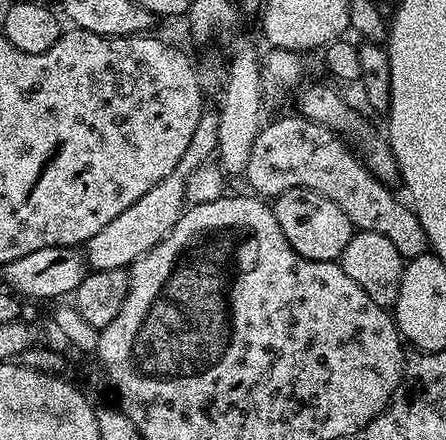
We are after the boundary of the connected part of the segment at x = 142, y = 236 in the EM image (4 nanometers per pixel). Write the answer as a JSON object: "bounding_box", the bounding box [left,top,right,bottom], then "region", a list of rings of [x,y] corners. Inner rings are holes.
{"bounding_box":[83,111,220,271],"region":[[[202,111],[199,122],[195,126],[195,134],[191,134],[191,143],[188,144],[183,158],[179,158],[179,166],[175,166],[175,170],[171,170],[171,174],[167,174],[167,178],[163,178],[163,182],[159,182],[154,188],[147,190],[147,194],[143,194],[143,198],[139,198],[139,202],[127,206],[127,210],[123,210],[123,214],[117,215],[111,222],[107,222],[107,226],[103,226],[103,230],[99,230],[99,234],[95,234],[88,240],[84,245],[83,253],[88,267],[92,271],[128,269],[140,256],[149,253],[172,230],[175,222],[187,207],[185,187],[191,174],[195,174],[195,170],[199,170],[199,166],[208,164],[214,159],[219,142],[219,124],[220,111]]]}

